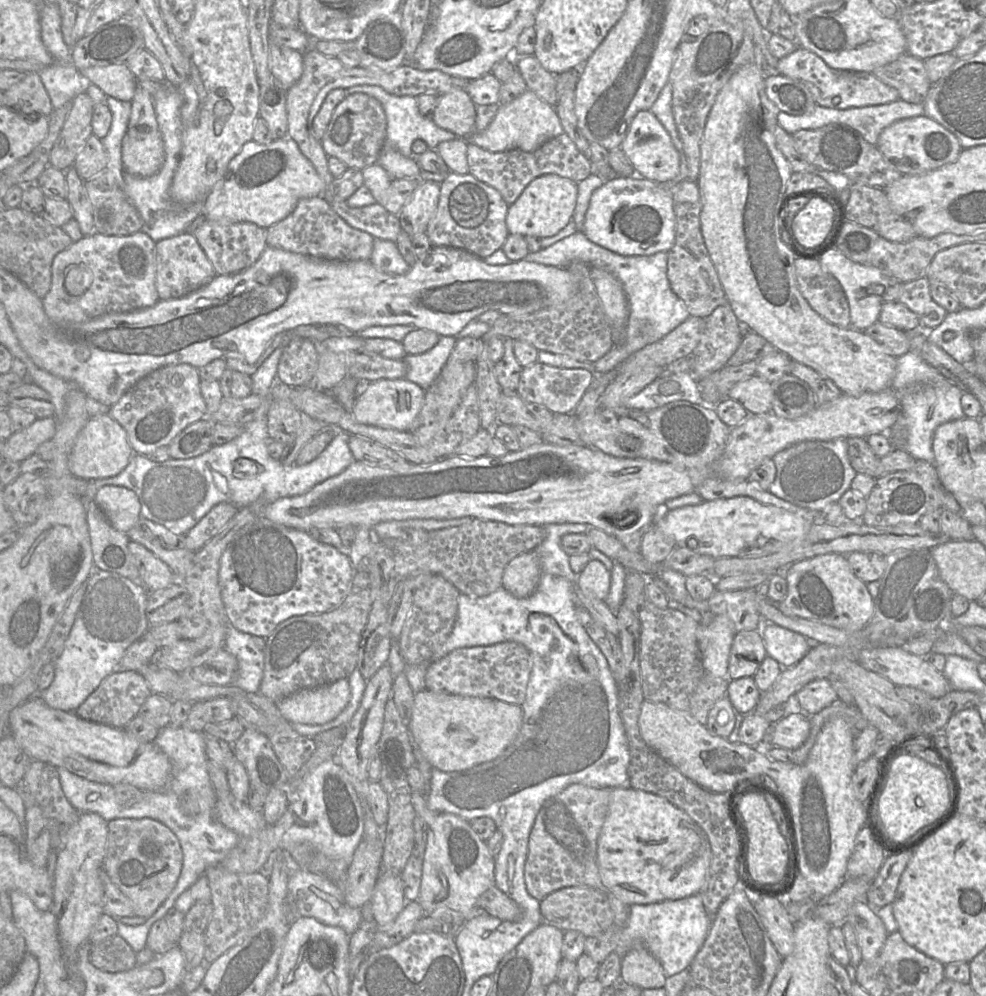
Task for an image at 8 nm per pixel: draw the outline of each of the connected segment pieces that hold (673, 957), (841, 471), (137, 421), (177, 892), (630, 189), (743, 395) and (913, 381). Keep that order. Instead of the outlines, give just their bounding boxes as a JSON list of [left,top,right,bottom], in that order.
[[615,894,712,977],[768,438,857,511],[109,364,209,456],[57,726,239,954],[582,176,676,256],[727,375,771,414],[891,350,966,466]]

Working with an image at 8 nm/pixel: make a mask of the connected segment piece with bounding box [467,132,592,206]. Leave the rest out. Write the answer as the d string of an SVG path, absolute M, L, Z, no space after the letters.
M565 132L546 141L532 152L520 149L490 152L469 142L467 162L469 173L479 181L495 188L509 206L519 198L526 186L539 176L556 174L579 183L592 174L591 161L578 150Z

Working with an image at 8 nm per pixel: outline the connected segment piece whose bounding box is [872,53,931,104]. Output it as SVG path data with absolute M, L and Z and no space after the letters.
M907 53L872 73L883 83L897 89L899 99L913 104L923 103L931 86L924 60Z

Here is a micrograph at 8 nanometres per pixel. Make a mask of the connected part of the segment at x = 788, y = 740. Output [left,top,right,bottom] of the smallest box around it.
[766,711,810,750]

